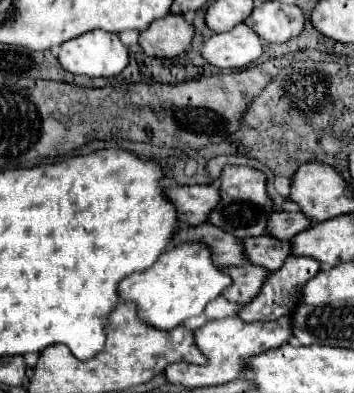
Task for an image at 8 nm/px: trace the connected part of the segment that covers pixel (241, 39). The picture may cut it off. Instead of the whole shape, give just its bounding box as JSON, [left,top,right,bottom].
[201,24,263,68]

